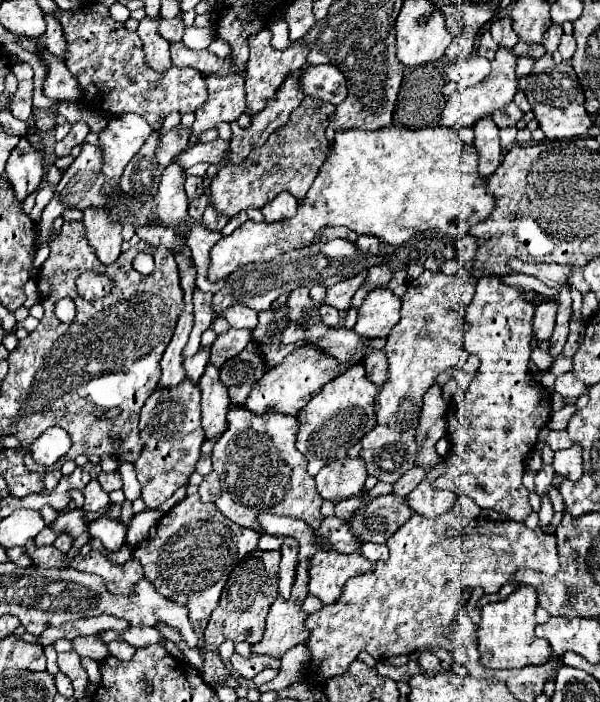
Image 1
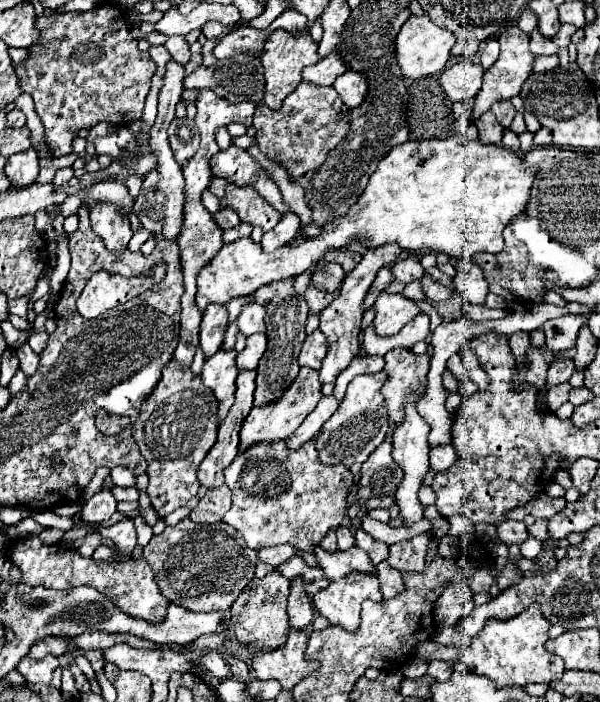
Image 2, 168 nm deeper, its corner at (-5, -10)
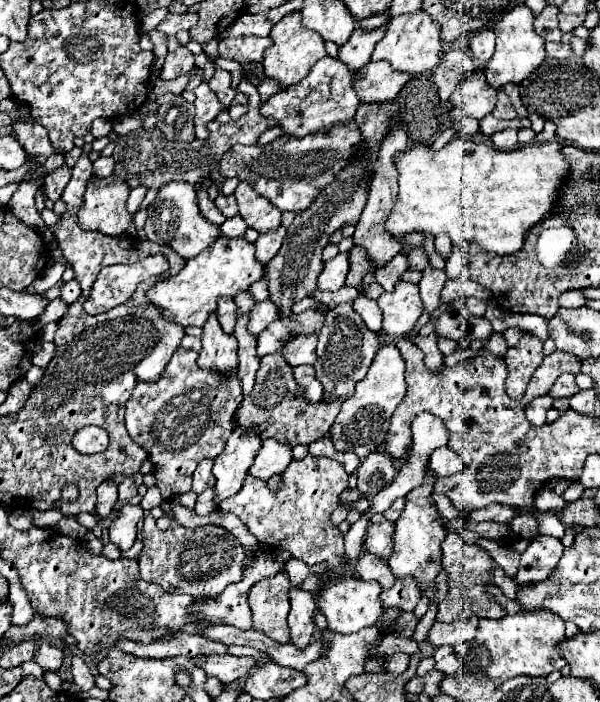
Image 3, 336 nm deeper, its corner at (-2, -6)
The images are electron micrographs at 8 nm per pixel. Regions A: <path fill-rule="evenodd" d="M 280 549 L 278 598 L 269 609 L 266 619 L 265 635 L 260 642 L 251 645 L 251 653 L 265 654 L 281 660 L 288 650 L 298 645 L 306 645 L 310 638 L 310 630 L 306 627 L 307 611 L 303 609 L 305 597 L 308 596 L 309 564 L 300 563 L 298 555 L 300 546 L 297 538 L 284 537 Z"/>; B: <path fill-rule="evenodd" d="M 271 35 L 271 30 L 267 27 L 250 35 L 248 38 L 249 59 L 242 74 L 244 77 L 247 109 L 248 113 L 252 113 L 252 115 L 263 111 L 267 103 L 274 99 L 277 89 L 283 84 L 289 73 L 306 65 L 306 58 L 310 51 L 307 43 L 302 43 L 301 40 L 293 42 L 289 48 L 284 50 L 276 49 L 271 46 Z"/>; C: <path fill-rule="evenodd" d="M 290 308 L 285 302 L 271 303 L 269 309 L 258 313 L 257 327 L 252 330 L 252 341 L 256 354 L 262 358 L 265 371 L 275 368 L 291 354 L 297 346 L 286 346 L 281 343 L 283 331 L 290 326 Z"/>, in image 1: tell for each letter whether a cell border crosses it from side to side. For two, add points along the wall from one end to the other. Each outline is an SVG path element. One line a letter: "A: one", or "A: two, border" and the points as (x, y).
A: two, border (299, 562), (290, 595), (286, 599), (278, 595)
B: one
C: one

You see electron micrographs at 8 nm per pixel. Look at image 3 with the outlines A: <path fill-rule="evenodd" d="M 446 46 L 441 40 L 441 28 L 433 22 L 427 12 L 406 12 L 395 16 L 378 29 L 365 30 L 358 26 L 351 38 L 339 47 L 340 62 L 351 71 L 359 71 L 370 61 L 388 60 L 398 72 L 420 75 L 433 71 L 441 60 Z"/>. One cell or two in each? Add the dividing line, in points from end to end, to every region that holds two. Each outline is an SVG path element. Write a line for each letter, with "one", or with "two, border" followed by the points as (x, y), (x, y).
A: two, border (390, 21), (387, 30), (371, 52), (371, 60)

